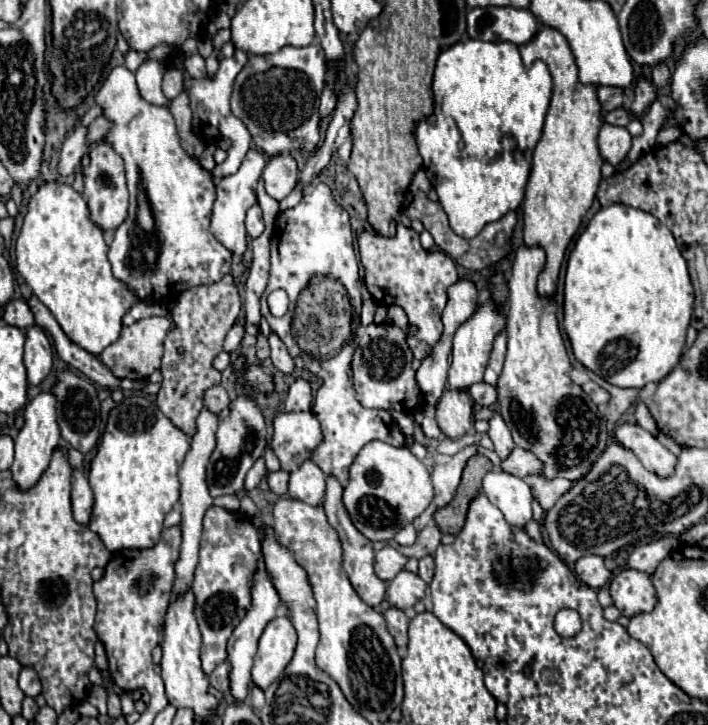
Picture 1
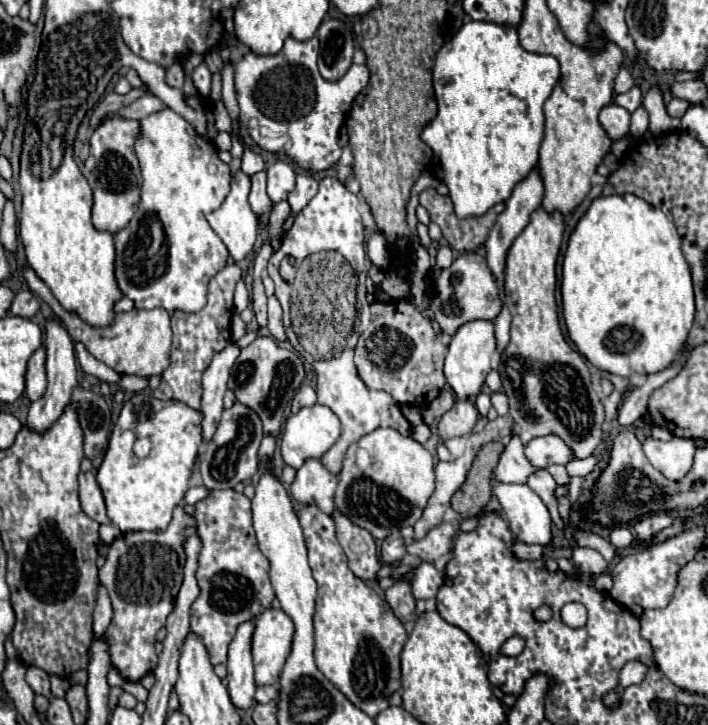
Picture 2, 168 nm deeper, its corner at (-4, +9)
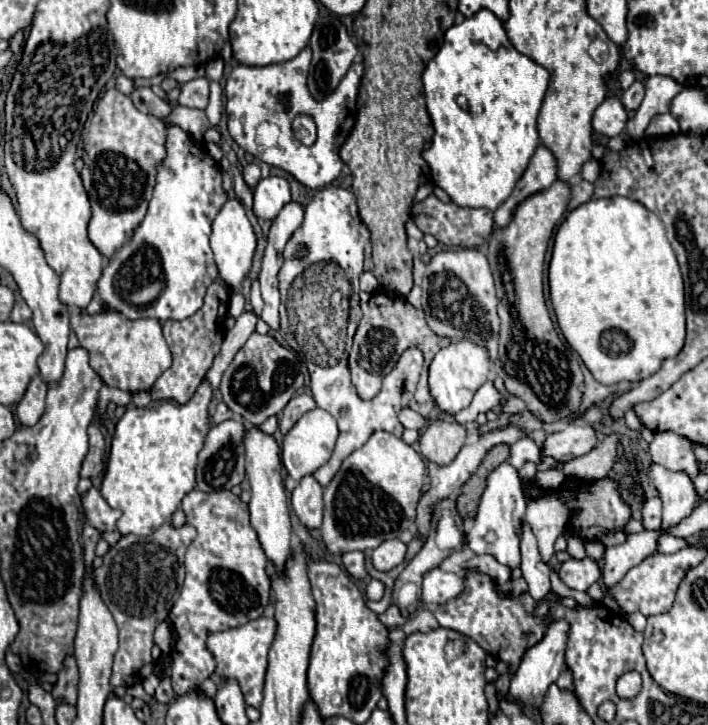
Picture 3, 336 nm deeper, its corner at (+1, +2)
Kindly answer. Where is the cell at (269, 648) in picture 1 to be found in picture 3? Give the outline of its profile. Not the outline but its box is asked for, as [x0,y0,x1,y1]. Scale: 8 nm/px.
[207,616,277,708]

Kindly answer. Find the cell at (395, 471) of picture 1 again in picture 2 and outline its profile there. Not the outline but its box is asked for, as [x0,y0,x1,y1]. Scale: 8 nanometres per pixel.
[334,429,434,539]

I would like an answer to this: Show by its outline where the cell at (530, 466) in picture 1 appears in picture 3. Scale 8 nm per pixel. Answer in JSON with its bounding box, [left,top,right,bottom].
[541,424,597,464]

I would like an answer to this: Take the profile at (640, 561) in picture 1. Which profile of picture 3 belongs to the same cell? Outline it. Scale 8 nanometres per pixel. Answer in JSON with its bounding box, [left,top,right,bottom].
[641,498,661,530]

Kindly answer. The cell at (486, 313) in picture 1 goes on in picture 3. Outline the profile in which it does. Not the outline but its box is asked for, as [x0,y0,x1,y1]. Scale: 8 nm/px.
[429,338,493,414]

